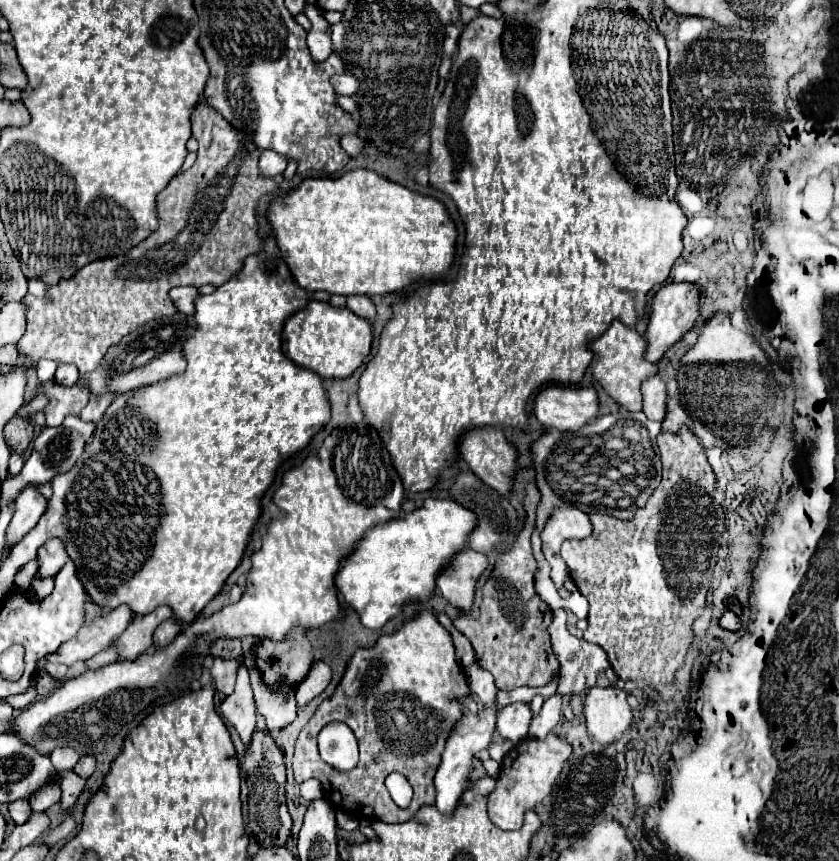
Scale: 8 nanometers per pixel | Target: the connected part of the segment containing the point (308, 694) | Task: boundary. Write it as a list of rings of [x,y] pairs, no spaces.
[[[314,661],[312,669],[308,671],[308,677],[304,677],[304,685],[300,685],[300,689],[296,689],[298,705],[302,707],[308,701],[312,701],[316,695],[320,695],[326,689],[328,683],[330,683],[330,677],[326,677],[326,663]]]

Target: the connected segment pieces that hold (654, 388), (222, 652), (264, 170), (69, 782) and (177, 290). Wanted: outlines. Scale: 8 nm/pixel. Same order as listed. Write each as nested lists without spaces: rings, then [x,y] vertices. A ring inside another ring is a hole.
[[[658,375],[646,379],[642,383],[642,395],[644,395],[644,415],[652,421],[662,423],[666,417],[666,401],[668,401],[668,393],[666,393],[666,385],[662,383],[662,379]]]
[[[220,639],[214,641],[214,645],[210,647],[212,657],[228,657],[228,659],[238,659],[244,653],[244,647],[238,639]]]
[[[262,151],[260,163],[258,163],[262,177],[278,177],[278,175],[282,175],[286,165],[288,165],[286,157],[280,157],[276,151]]]
[[[60,771],[56,781],[58,781],[60,789],[62,789],[62,807],[68,809],[70,805],[74,805],[74,801],[82,793],[82,789],[86,785],[86,779],[76,775],[74,771]]]
[[[174,287],[170,291],[170,297],[174,301],[174,305],[178,307],[180,313],[184,315],[194,315],[194,301],[200,295],[200,291],[196,287]]]

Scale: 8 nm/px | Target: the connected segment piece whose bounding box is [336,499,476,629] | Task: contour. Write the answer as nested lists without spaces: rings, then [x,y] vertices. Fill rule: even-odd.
[[[426,499],[420,509],[366,531],[354,553],[340,567],[336,575],[336,587],[356,609],[364,627],[382,629],[390,619],[402,613],[402,607],[412,599],[428,601],[434,595],[438,575],[446,569],[452,557],[456,557],[456,553],[468,547],[468,533],[472,533],[472,529],[476,529],[476,513],[472,513],[472,509],[464,509],[452,499]]]

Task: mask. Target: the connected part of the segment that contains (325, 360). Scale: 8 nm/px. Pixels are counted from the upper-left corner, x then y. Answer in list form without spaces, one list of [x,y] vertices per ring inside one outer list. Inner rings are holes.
[[[310,301],[302,311],[294,313],[282,333],[282,351],[296,365],[306,367],[320,377],[344,379],[350,377],[370,355],[372,349],[372,325],[364,317],[356,317],[346,307],[332,307],[330,303]]]

